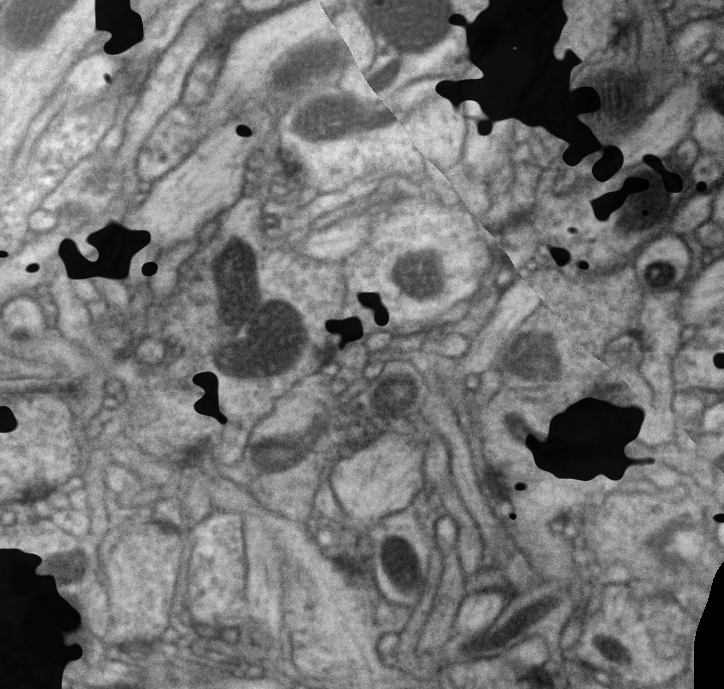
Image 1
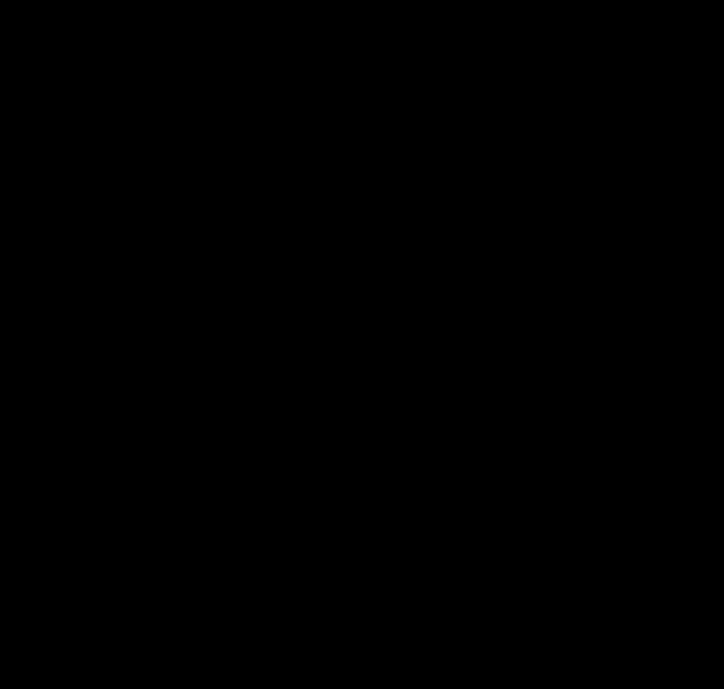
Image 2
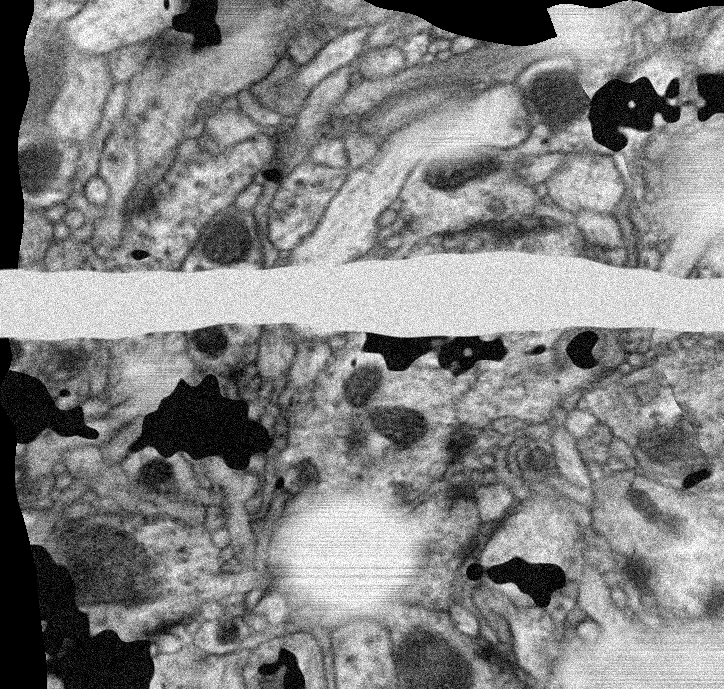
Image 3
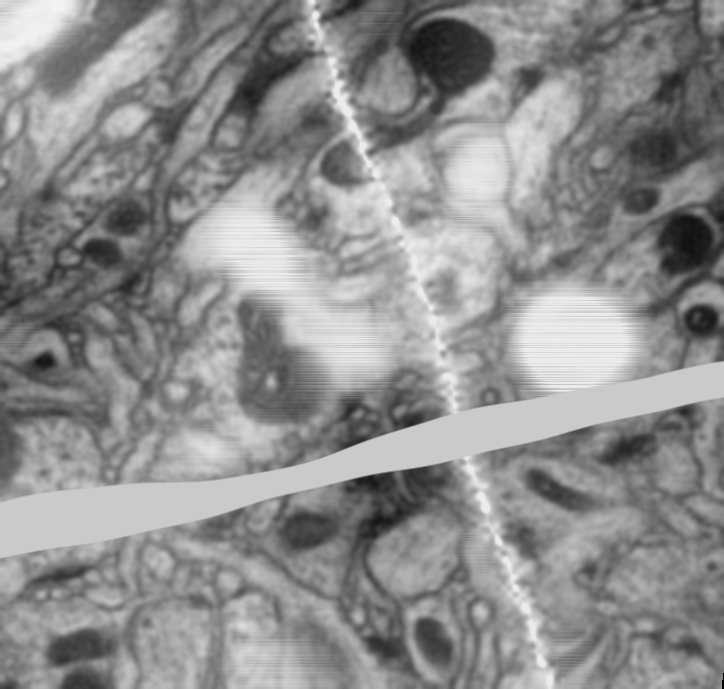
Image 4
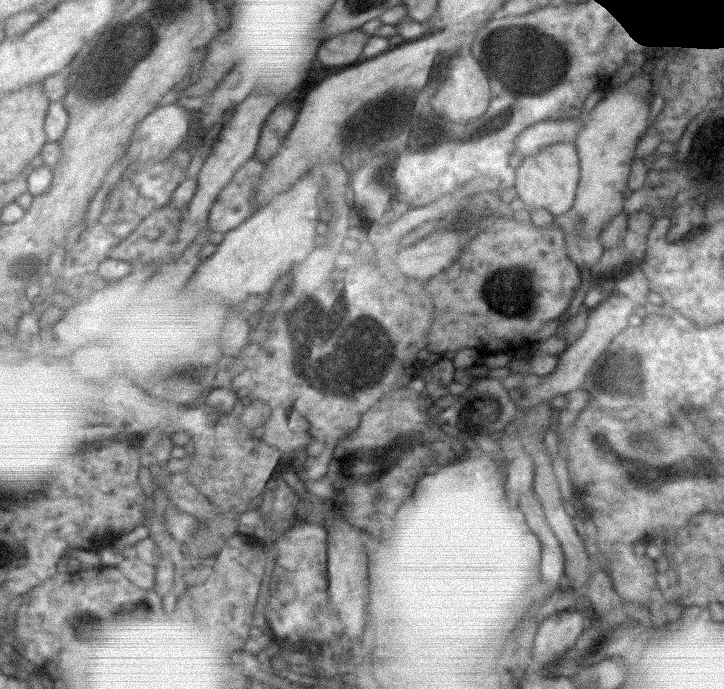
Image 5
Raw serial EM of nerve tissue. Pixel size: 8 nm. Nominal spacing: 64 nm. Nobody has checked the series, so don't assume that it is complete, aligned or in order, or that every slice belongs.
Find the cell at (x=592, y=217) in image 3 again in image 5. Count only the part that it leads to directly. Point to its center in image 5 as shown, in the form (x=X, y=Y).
(x=586, y=252)

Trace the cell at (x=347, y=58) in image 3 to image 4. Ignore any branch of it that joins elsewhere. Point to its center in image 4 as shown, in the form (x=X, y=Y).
(x=203, y=64)

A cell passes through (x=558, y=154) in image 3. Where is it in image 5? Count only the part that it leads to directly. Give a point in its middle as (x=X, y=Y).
(x=543, y=135)

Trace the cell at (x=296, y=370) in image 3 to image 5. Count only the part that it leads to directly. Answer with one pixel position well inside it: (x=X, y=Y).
(x=235, y=338)

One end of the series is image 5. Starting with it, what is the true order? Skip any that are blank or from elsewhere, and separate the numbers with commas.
5, 1, 4, 3

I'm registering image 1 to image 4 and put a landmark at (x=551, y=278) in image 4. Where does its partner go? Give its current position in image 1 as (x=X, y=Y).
(x=508, y=232)

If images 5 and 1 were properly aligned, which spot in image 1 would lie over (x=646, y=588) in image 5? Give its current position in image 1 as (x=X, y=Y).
(x=564, y=567)

